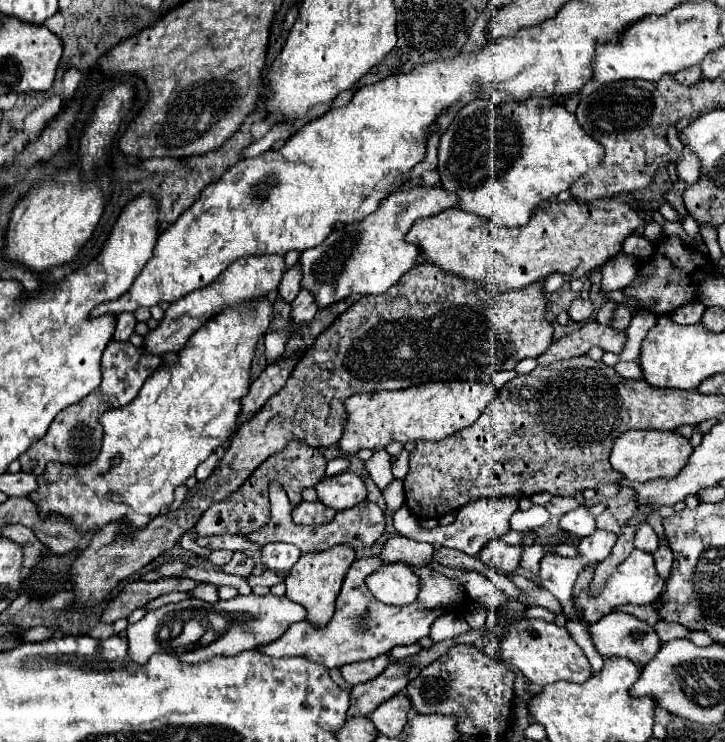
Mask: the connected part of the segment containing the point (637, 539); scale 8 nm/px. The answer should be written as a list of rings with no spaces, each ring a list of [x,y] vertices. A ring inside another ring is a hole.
[[[642,522],[642,524],[638,526],[636,536],[634,536],[634,546],[636,546],[638,550],[650,552],[650,554],[652,554],[652,552],[656,552],[656,548],[660,546],[656,532],[654,532],[646,522]]]

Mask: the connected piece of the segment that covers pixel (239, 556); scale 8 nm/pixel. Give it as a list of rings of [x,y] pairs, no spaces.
[[[234,552],[232,560],[222,568],[228,574],[238,574],[238,576],[250,576],[254,568],[254,560],[250,556],[246,556],[244,552]]]

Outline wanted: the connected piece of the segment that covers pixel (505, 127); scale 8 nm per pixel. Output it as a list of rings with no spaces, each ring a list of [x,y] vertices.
[[[476,98],[456,114],[454,122],[438,142],[440,182],[446,190],[458,194],[458,208],[484,216],[498,226],[524,226],[542,202],[570,190],[572,182],[596,168],[602,158],[604,146],[598,140],[592,140],[592,136],[576,124],[576,116],[572,112],[568,112],[562,104],[552,104],[552,100],[546,98],[530,98],[520,104],[502,106]]]

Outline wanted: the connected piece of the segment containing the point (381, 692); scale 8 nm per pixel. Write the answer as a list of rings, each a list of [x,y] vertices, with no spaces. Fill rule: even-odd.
[[[390,664],[378,678],[354,686],[350,692],[350,708],[346,712],[348,718],[356,716],[370,716],[376,706],[396,696],[400,690],[406,688],[408,682],[408,668],[400,664]]]

